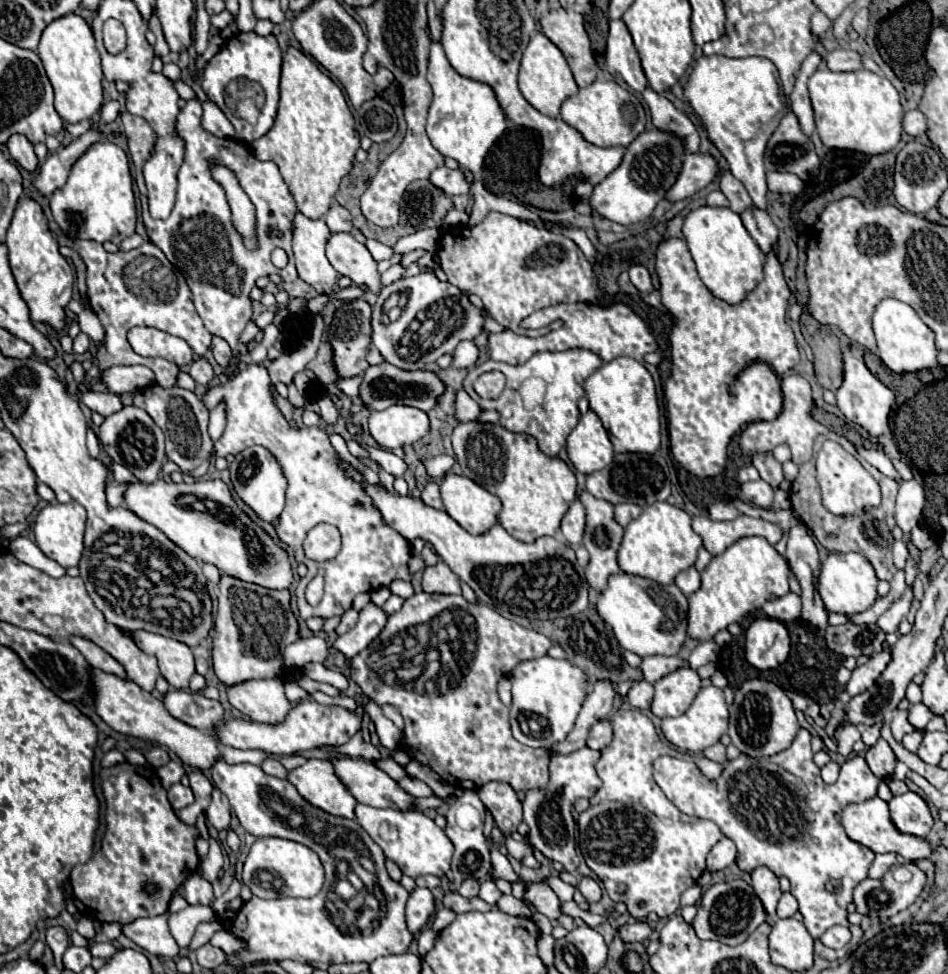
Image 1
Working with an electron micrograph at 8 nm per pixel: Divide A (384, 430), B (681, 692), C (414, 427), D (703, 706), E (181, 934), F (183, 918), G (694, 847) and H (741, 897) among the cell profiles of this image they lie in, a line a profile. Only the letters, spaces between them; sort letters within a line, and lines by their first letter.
A C
B
D
E F
G
H

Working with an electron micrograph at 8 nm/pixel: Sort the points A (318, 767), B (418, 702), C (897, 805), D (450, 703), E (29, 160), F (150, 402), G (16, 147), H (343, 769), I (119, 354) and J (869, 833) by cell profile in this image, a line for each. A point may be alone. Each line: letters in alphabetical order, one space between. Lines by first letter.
A
B D
C
E G
F
H
I
J

